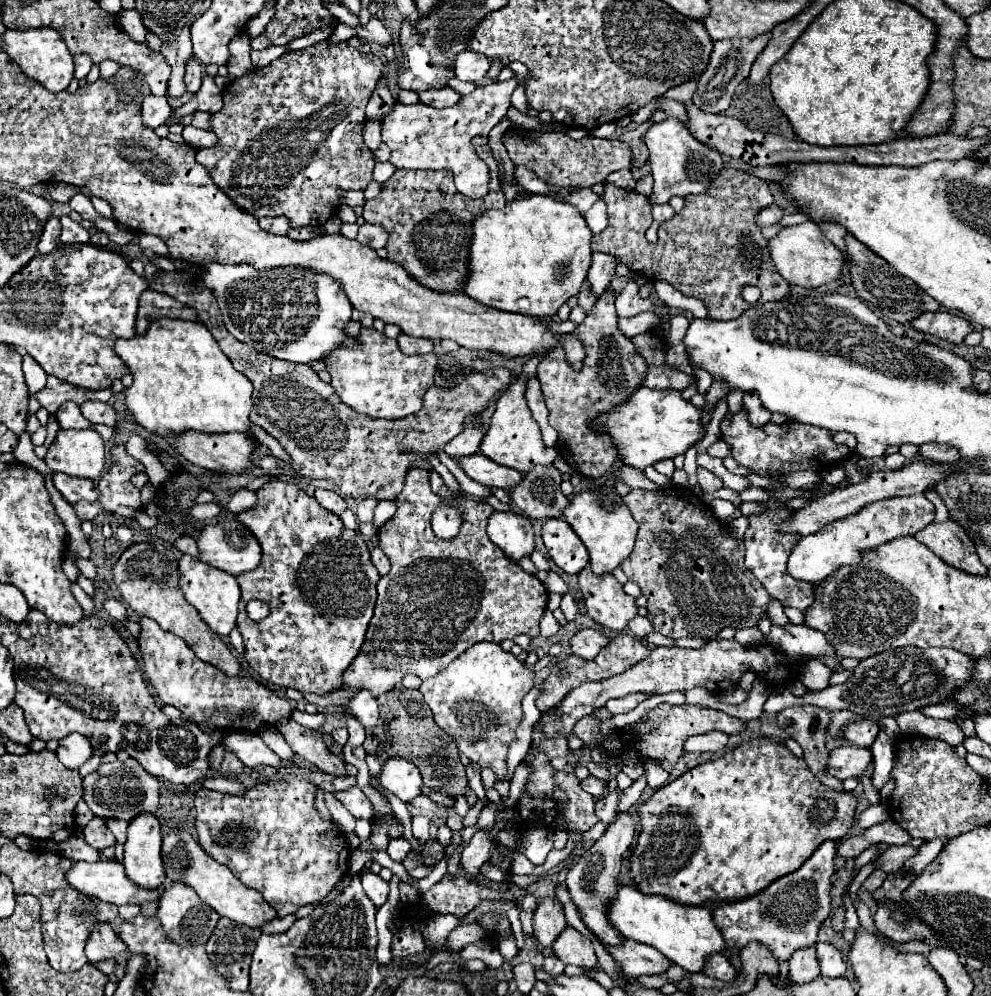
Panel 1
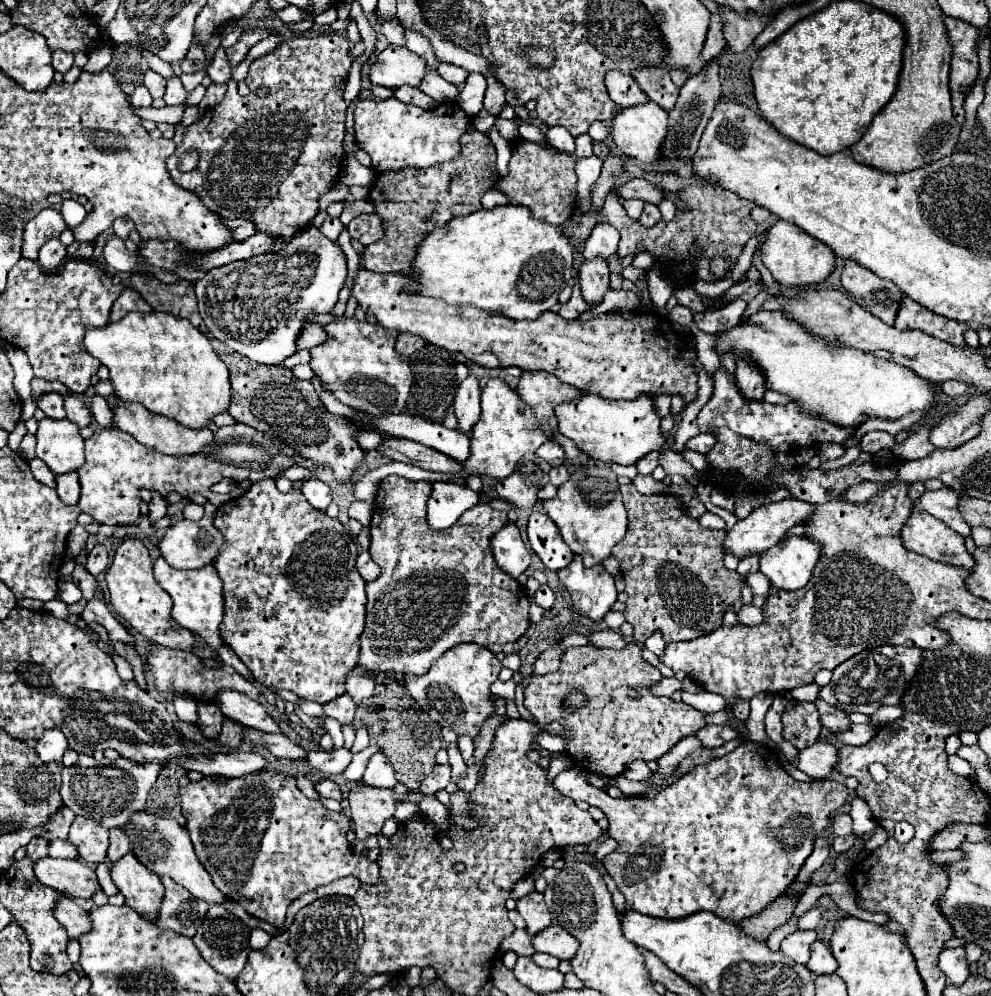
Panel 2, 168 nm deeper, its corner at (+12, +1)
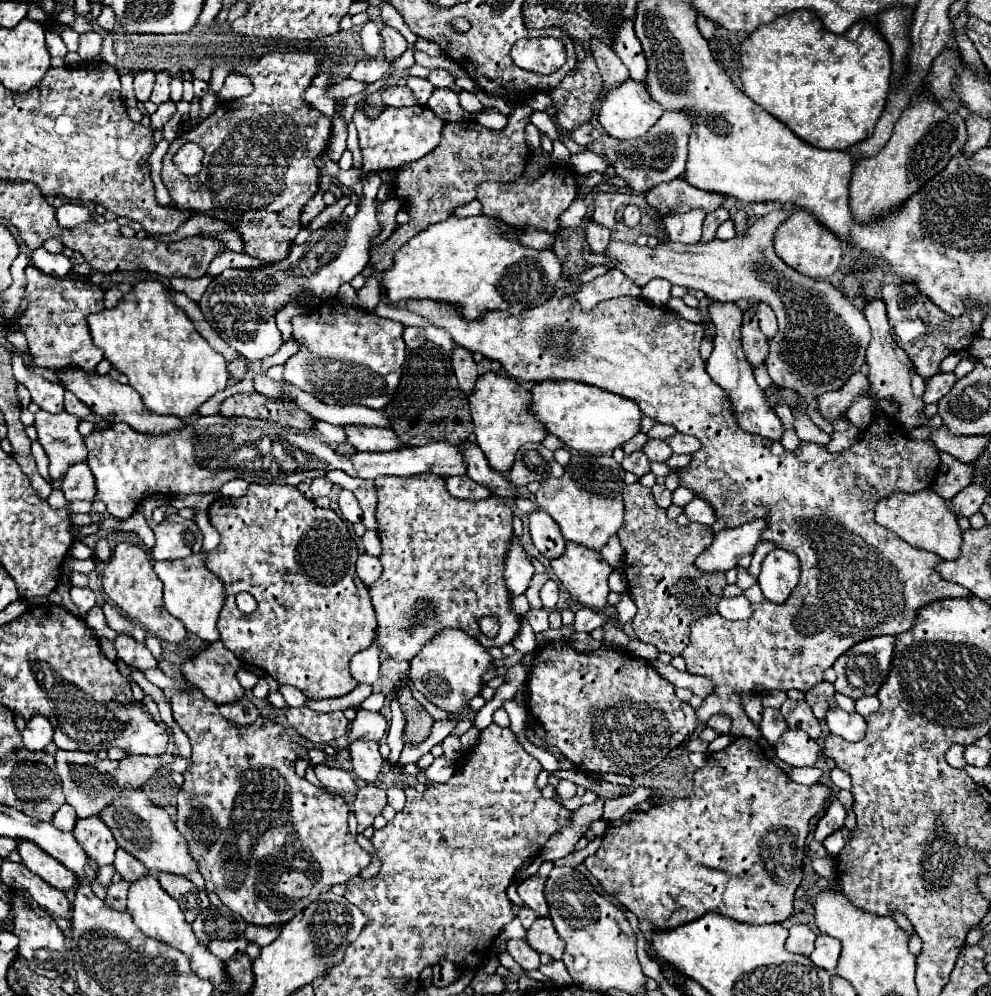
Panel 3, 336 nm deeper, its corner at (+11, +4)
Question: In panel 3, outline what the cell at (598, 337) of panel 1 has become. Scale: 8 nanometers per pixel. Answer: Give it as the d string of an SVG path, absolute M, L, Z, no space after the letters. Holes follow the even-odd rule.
M590 223L586 227L586 243L590 247L590 253L604 253L604 247L608 247L610 243L610 231L606 227L600 227L596 223Z

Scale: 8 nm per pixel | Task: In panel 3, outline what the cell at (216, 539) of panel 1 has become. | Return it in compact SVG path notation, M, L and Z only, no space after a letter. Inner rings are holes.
M168 515L162 523L154 525L156 547L154 559L184 559L202 549L202 533L198 525L180 515Z

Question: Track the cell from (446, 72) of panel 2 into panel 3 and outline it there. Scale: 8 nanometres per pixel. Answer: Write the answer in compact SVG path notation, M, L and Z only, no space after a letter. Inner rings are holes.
M432 69L428 77L436 87L454 87L454 77L446 69Z

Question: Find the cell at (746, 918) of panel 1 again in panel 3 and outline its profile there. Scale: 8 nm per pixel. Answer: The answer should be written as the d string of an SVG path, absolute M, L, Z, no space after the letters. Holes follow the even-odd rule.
M834 799L826 811L826 815L818 821L816 827L816 841L824 841L828 835L832 835L834 831L838 831L840 827L844 827L844 819L846 819L846 811L842 807L842 803L838 799Z

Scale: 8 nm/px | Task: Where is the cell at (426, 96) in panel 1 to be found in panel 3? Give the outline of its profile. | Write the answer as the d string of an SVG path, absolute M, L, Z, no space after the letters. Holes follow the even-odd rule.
M392 85L384 93L384 105L406 107L406 105L416 105L416 99L412 99L412 91L408 91L406 85Z

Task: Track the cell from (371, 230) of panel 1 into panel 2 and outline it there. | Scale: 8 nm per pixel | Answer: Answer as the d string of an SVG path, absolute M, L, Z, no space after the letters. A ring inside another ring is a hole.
M359 214L349 224L349 234L357 238L363 246L369 246L383 238L383 224L379 214Z

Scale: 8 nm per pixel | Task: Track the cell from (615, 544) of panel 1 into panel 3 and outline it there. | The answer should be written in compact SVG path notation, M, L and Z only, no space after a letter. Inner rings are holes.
M574 455L562 477L540 483L536 503L560 525L566 541L576 541L592 551L602 551L608 539L616 535L624 523L624 487L624 469L612 455Z

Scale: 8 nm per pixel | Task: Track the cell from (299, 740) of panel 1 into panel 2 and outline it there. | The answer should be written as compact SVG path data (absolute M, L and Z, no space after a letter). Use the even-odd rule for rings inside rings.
M219 690L219 696L215 698L215 702L219 704L221 712L227 718L233 718L233 720L237 720L249 728L261 730L261 732L279 732L277 722L265 712L265 708L257 700L251 700L241 692Z

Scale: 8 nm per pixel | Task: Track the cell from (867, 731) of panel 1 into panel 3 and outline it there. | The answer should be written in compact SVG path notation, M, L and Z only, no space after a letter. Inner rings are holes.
M826 681L814 685L810 691L806 691L806 703L812 707L818 721L822 721L826 717L826 713L836 707L834 695L836 695L834 685L826 683Z

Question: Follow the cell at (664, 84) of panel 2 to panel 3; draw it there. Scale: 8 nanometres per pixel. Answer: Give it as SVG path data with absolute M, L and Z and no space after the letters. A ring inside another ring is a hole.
M626 21L620 31L616 33L616 43L614 43L616 55L622 59L622 63L628 67L632 79L646 87L646 77L648 77L648 61L644 57L644 49L640 47L640 41L634 35L634 25Z

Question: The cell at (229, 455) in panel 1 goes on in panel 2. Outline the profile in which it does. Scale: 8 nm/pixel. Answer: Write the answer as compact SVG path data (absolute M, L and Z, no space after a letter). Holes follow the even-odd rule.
M117 400L115 410L113 410L113 424L115 428L129 432L135 440L139 440L143 446L147 448L155 448L161 450L163 454L175 454L175 456L187 456L187 454L195 454L201 452L205 446L209 446L213 442L213 432L207 428L187 428L187 426L179 426L175 420L151 414L147 408L135 404L135 402L121 402Z

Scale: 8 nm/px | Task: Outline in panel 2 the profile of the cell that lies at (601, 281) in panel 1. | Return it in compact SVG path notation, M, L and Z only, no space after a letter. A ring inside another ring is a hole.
M597 222L587 244L585 244L585 258L595 258L595 256L603 256L609 258L611 254L617 252L617 244L619 244L619 232L615 226L605 224L605 222Z

